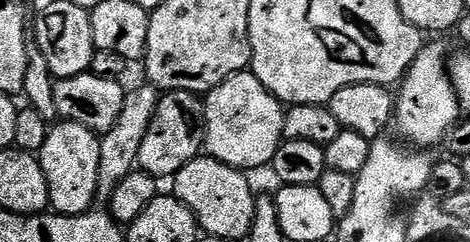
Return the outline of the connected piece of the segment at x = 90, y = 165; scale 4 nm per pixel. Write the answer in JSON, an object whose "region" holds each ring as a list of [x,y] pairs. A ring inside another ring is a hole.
{"region":[[[71,120],[55,123],[50,129],[44,146],[37,152],[38,161],[48,182],[50,208],[60,216],[79,216],[91,211],[93,200],[98,196],[100,174],[99,133],[88,130]]]}

